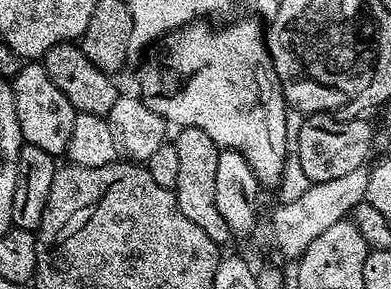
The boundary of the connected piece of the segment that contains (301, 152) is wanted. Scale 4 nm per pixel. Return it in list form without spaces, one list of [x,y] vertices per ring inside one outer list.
[[[311,114],[299,128],[299,137],[294,137],[293,152],[297,157],[301,170],[305,170],[305,178],[311,184],[330,182],[333,178],[342,178],[353,170],[364,167],[368,162],[367,155],[371,152],[371,128],[363,118],[342,118],[335,114]]]

